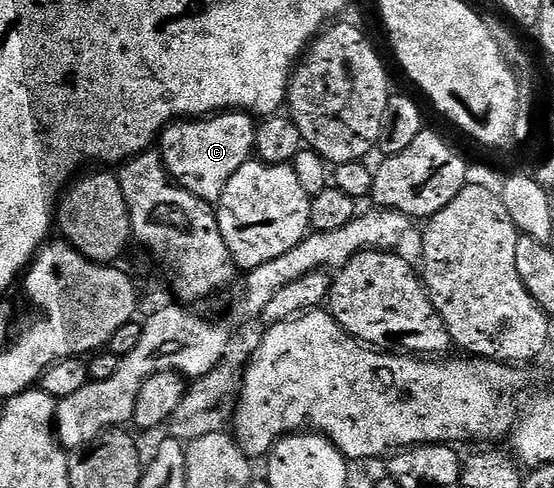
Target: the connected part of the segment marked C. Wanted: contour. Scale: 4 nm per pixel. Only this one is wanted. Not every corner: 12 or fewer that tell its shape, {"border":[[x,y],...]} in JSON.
{"border":[[251,113],[167,125],[158,154],[177,185],[215,203],[254,153]]}

